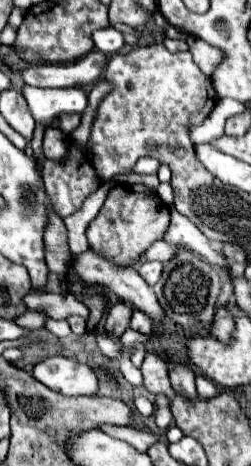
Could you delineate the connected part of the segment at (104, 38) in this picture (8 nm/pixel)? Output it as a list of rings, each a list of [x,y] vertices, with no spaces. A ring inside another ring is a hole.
[[[105,27],[105,29],[93,31],[93,41],[95,41],[95,49],[99,49],[105,55],[117,53],[125,45],[123,35],[113,27]]]

